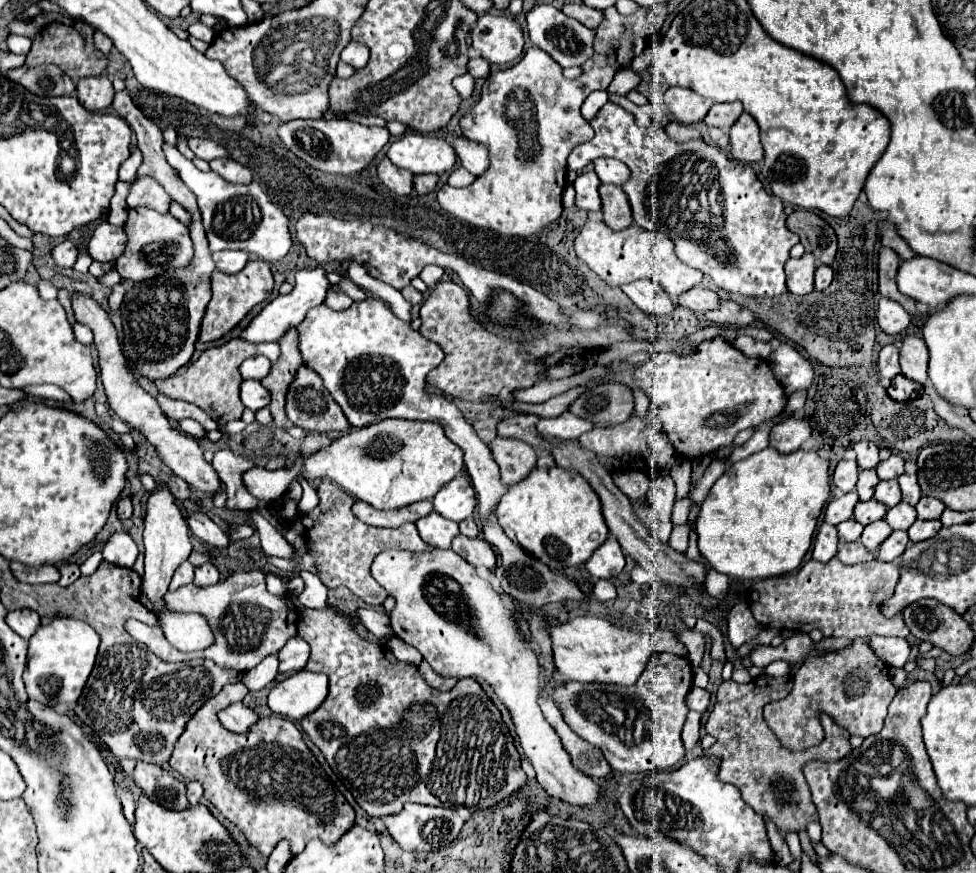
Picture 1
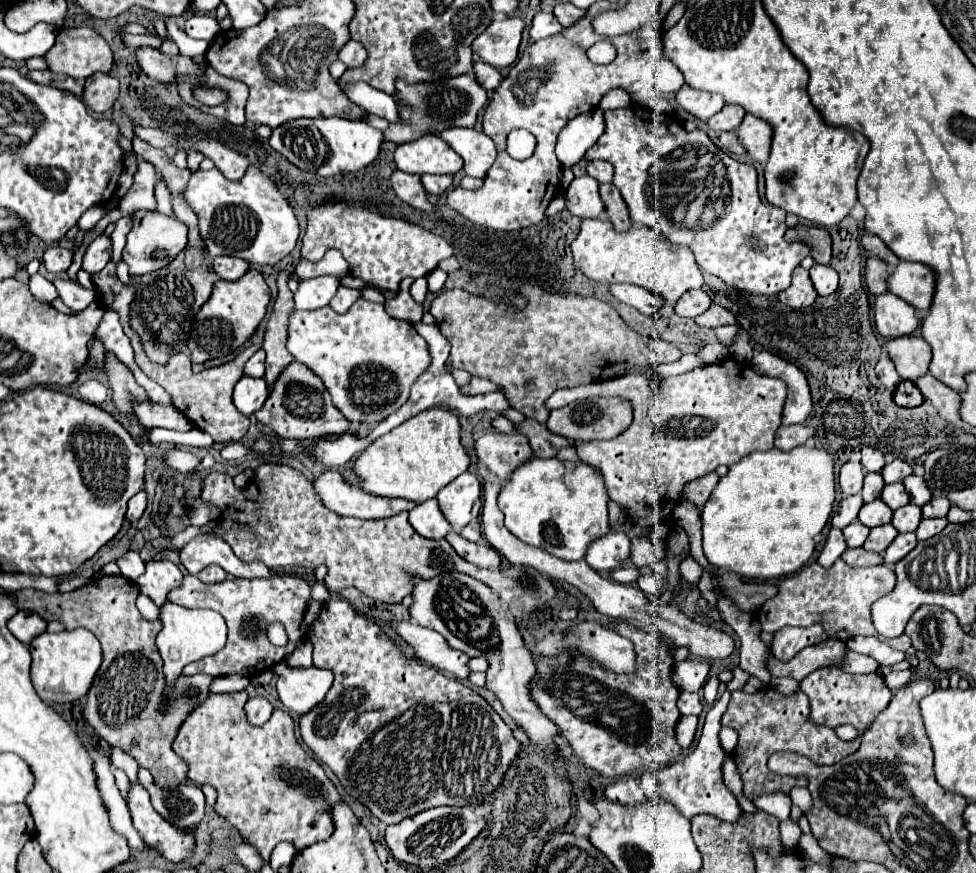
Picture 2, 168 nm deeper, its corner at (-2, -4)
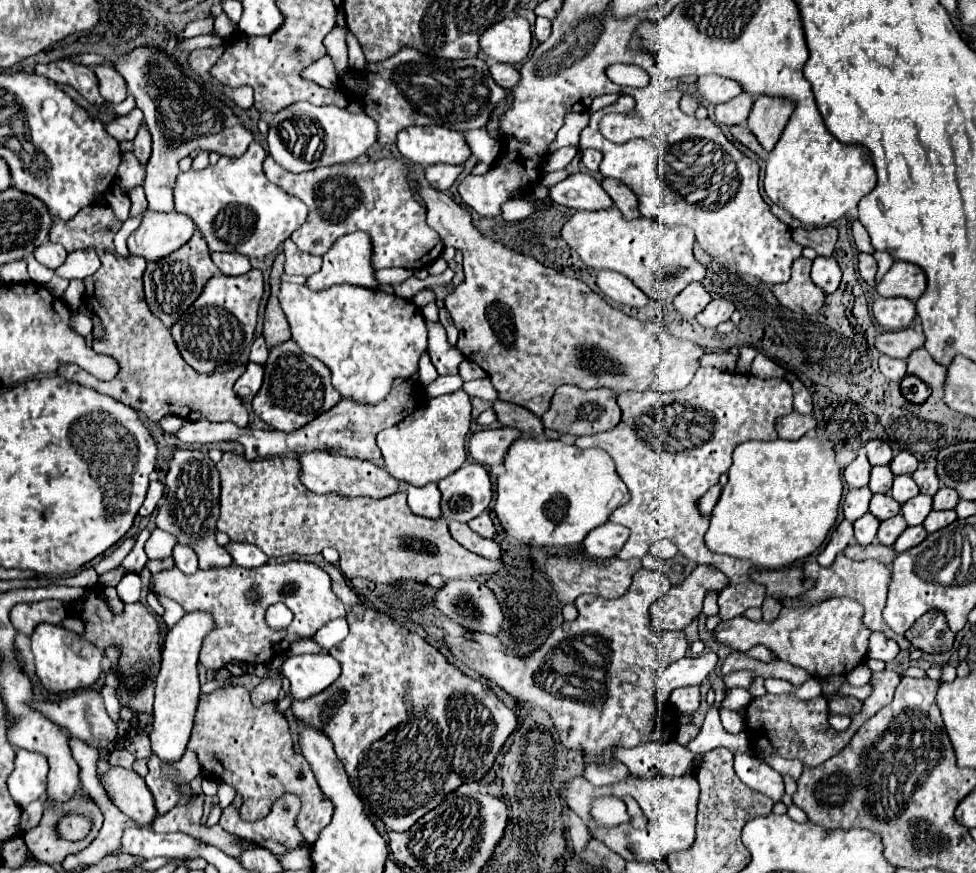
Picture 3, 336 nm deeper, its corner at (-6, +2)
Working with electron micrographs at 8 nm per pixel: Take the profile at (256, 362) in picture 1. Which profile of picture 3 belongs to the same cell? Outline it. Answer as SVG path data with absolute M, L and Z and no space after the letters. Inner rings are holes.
M263 336L255 338L255 342L253 342L253 346L251 346L251 356L249 356L249 360L251 360L251 362L257 362L257 364L265 364L267 354L269 354L269 348L267 348L267 344L265 344L265 338L263 338Z

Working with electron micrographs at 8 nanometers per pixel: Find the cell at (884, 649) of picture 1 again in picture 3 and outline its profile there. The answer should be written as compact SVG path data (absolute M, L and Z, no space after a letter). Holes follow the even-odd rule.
M873 632L871 640L869 640L869 658L877 658L883 662L891 662L895 656L899 654L899 646L895 640L887 638L881 632Z

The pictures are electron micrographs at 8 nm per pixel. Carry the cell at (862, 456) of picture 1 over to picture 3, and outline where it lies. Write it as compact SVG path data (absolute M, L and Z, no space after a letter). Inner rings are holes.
M881 440L867 442L865 450L869 456L869 462L891 462L891 458L893 458L891 446L887 442L881 442Z

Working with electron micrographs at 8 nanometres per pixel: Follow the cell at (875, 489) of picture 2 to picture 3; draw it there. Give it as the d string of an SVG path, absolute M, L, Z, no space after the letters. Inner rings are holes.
M873 466L871 470L871 480L869 480L869 488L871 492L881 492L887 494L893 486L893 472L889 466Z

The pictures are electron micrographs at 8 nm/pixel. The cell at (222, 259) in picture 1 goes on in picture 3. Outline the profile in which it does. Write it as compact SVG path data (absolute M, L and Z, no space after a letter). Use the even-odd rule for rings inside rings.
M211 252L211 258L215 262L215 266L227 274L227 276L239 276L251 270L249 258L241 256L241 254L227 254L227 252Z

